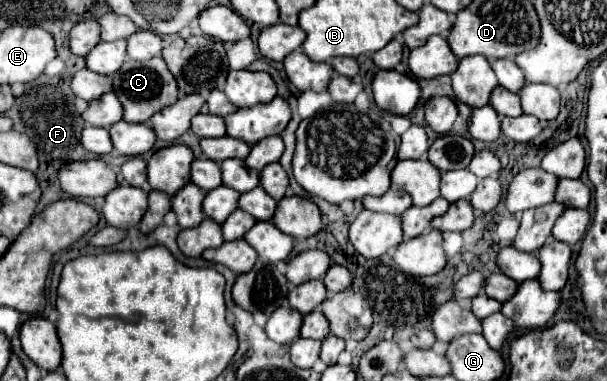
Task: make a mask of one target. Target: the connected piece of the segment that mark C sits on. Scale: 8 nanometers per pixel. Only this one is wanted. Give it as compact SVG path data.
M156 56L146 62L126 60L116 74L112 74L114 94L118 96L120 104L124 106L124 120L126 122L146 122L156 110L172 104L178 98L178 86L172 78L170 70L166 68L166 62Z

